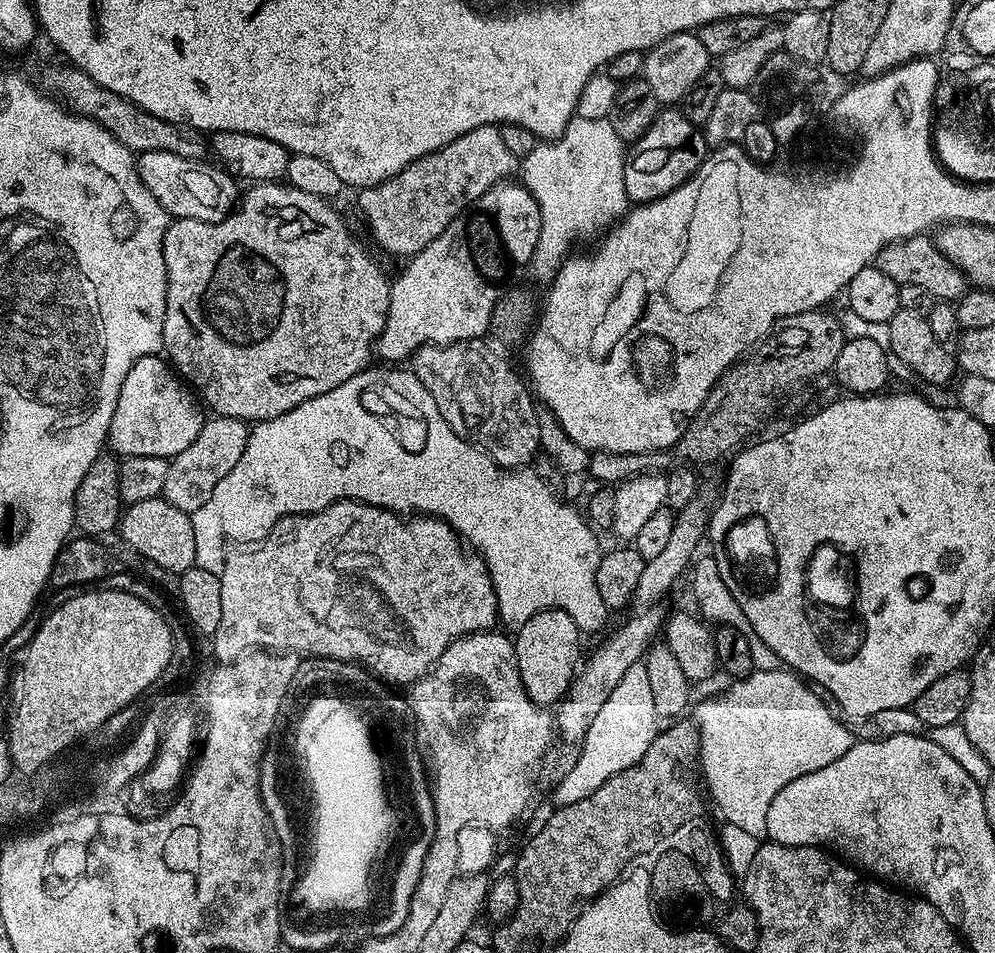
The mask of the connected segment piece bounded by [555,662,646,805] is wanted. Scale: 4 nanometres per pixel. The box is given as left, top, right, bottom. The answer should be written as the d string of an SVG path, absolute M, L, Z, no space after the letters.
M643 662L630 666L630 670L622 674L622 682L614 686L614 694L606 698L606 706L598 710L590 730L586 730L578 762L569 772L559 777L560 785L556 788L555 801L557 805L578 802L594 794L594 790L598 790L598 786L605 784L610 777L636 764L632 760L632 672L646 672L646 666Z

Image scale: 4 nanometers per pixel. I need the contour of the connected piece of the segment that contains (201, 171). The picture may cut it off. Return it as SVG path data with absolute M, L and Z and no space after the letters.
M142 152L136 161L136 173L140 175L140 181L146 186L146 190L150 190L154 198L158 198L158 206L162 206L169 217L213 224L224 220L237 207L237 181L233 173L215 163L208 163L204 160L182 158L169 152Z

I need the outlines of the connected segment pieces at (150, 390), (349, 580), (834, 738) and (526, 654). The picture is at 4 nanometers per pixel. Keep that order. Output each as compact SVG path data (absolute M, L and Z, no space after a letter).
M161 355L140 358L130 368L119 391L107 443L111 451L122 458L142 456L171 459L190 446L201 433L206 419L202 410L203 405L196 394Z
M340 500L337 504L326 506L317 512L305 512L294 516L284 516L270 530L270 534L255 546L245 547L244 552L229 551L224 558L224 569L219 572L222 582L222 622L211 637L212 652L220 662L235 662L249 650L269 650L277 648L280 652L304 652L305 657L324 657L328 660L343 660L365 668L372 676L389 685L405 684L411 686L421 680L442 658L446 646L471 632L486 632L497 627L496 607L498 601L494 594L494 576L484 556L466 547L465 541L438 516L412 514L401 519L397 513L364 504L360 500Z
M787 675L764 680L761 684L756 678L737 679L729 686L725 696L704 700L697 706L694 719L700 727L698 760L701 765L704 763L708 767L707 782L748 780L748 776L760 776L760 772L784 772L784 780L794 782L794 778L802 778L802 774L822 770L822 766L838 762L838 758L852 748L854 737L851 730L835 711L832 713L820 701L821 693L809 687L799 675Z
M547 608L534 614L534 618L530 618L530 622L515 633L518 674L526 694L533 702L541 706L556 706L564 699L582 660L580 635L582 629L574 618L557 608Z

